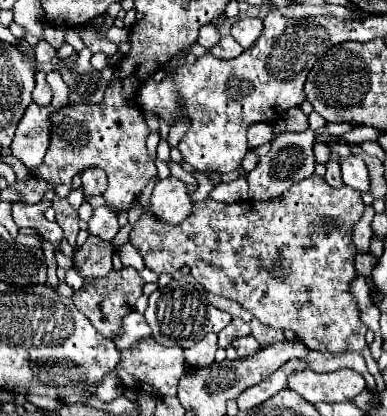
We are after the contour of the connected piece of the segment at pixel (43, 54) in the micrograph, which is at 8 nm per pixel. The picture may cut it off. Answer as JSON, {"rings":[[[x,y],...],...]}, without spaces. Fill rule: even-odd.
{"rings":[[[38,43],[34,47],[34,53],[36,53],[38,63],[50,63],[54,59],[54,55],[56,55],[56,49],[50,43]]]}

